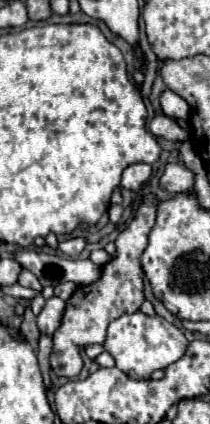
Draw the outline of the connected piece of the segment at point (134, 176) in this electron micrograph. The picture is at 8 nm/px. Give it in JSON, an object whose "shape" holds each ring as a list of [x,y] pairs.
{"shape":[[[132,164],[124,170],[120,186],[138,192],[142,188],[142,184],[150,178],[150,172],[152,172],[152,168],[148,164]]]}

